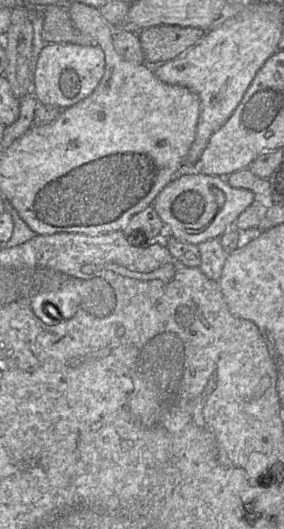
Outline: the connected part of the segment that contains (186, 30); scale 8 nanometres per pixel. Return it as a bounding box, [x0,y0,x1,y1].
[139,25,206,63]

